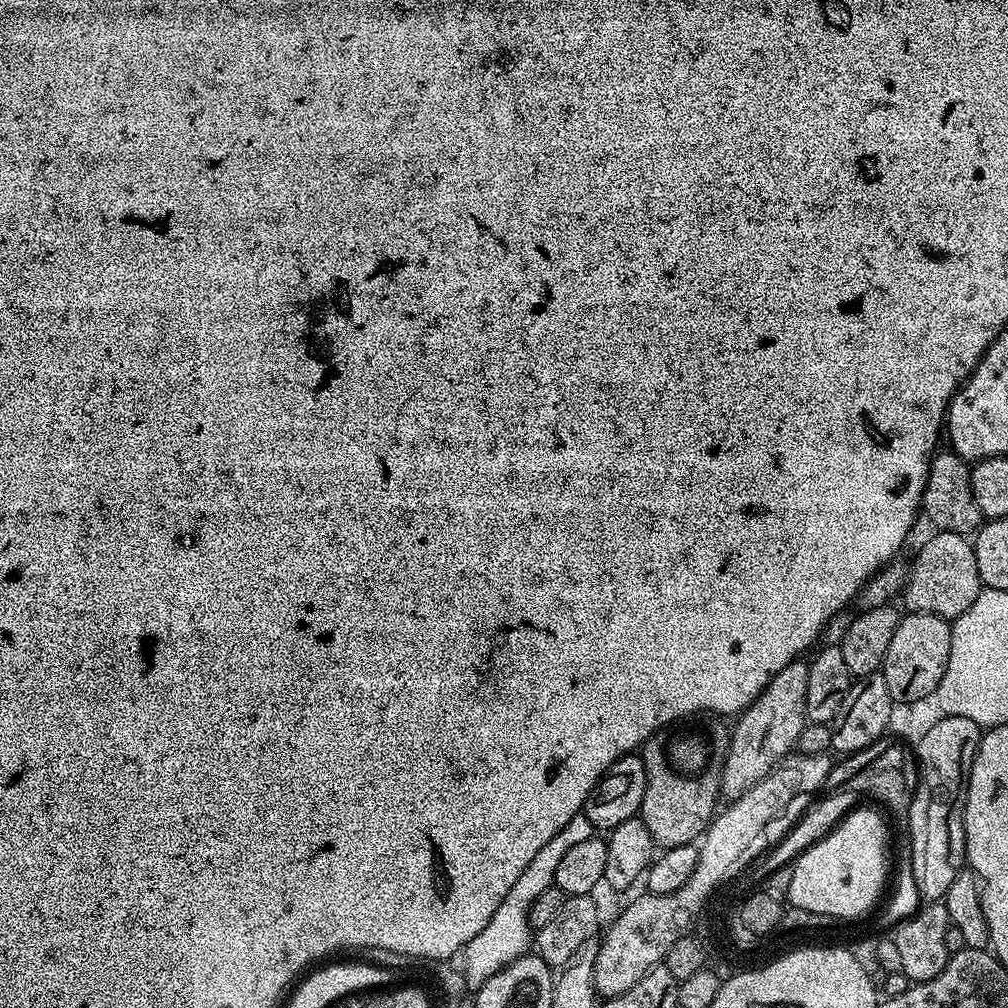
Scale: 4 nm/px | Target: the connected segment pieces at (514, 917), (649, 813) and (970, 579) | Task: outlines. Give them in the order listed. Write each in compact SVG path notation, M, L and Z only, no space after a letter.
M581 814L566 822L564 829L554 834L554 838L550 838L550 842L546 842L546 846L542 846L538 854L534 854L534 862L530 862L530 866L526 866L522 874L518 874L518 882L510 886L510 894L506 894L506 898L502 898L502 906L494 910L494 918L490 918L490 922L486 922L484 929L474 938L470 938L470 942L462 949L462 957L464 956L462 971L469 985L484 984L490 978L494 978L494 974L510 966L510 962L514 962L520 956L529 955L534 944L534 930L528 925L528 911L534 898L538 898L538 894L553 887L558 862L562 862L562 854L578 846L578 842L593 839L593 836L592 823Z
M720 718L684 722L654 733L642 745L646 794L638 815L650 830L653 845L666 849L699 841L717 815L716 799L722 796L720 783L730 739L729 725L724 724Z
M957 532L931 533L933 536L920 548L912 568L906 574L906 583L902 589L902 601L908 612L934 614L949 622L957 620L978 598L981 590L978 574L978 558L973 541Z

